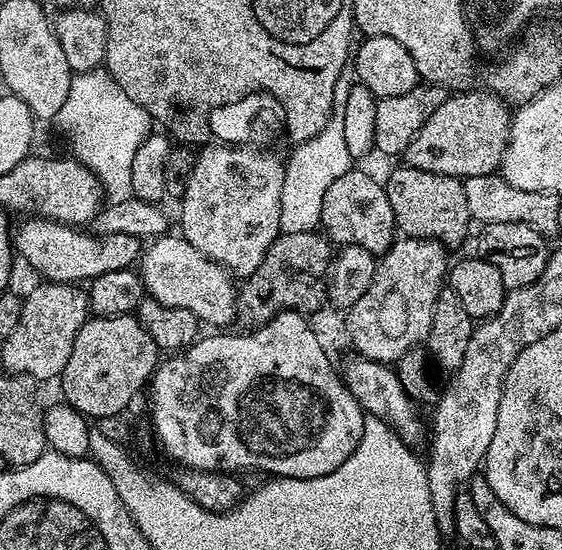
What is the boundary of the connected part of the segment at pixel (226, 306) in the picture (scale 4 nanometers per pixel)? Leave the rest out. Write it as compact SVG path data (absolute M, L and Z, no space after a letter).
M163 234L159 238L153 239L145 247L142 257L139 259L138 273L144 281L145 293L168 308L183 308L194 312L196 318L207 325L209 323L212 328L229 327L226 325L232 324L236 317L237 287L235 279L224 267L198 252L183 236L178 234L176 236L170 235Z

